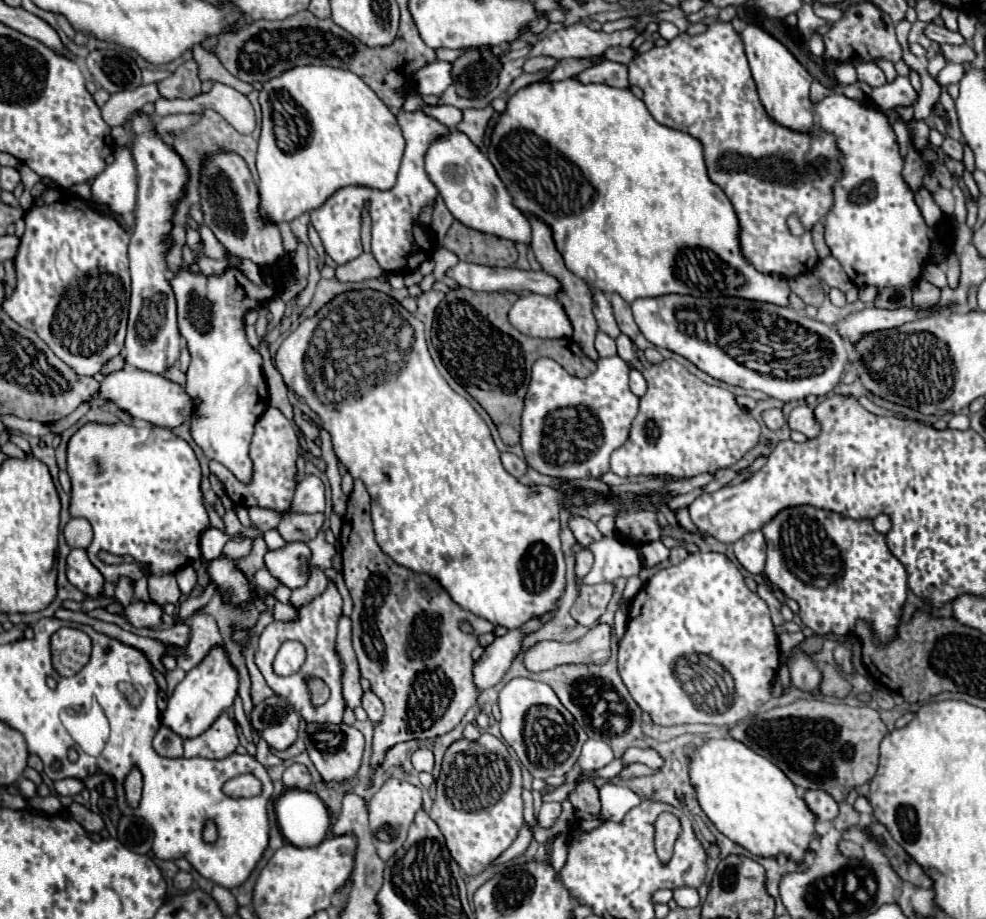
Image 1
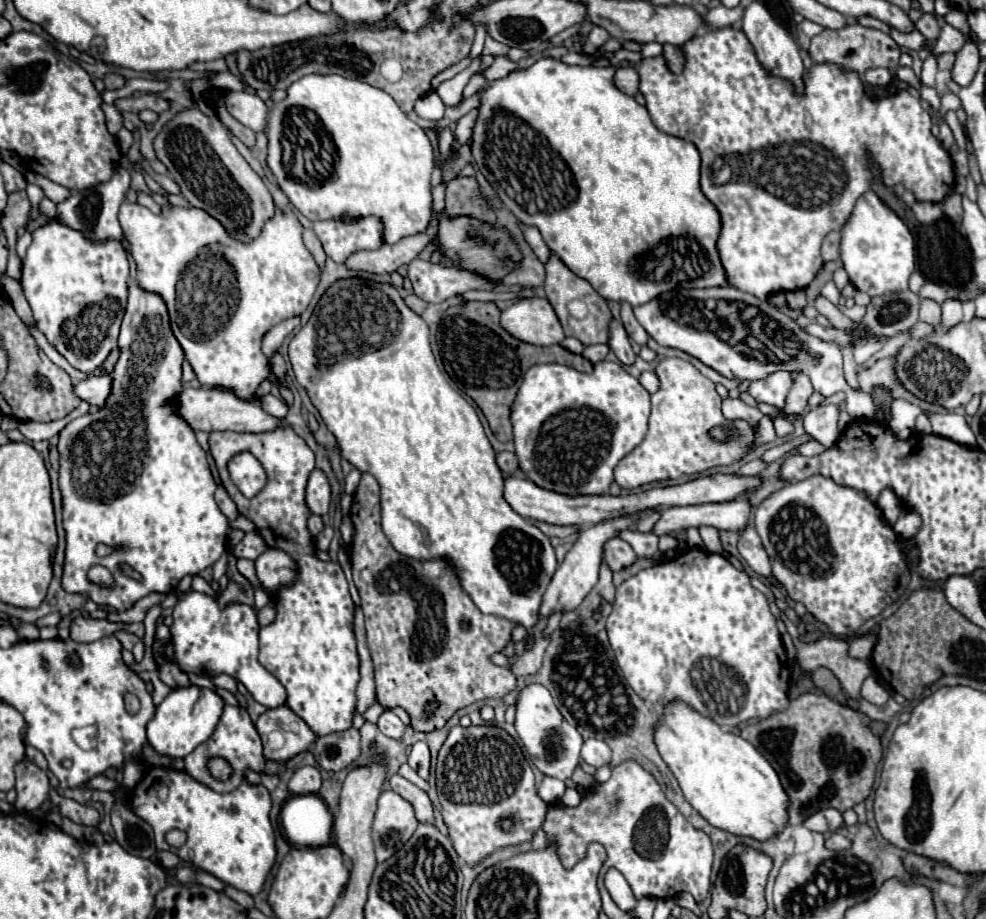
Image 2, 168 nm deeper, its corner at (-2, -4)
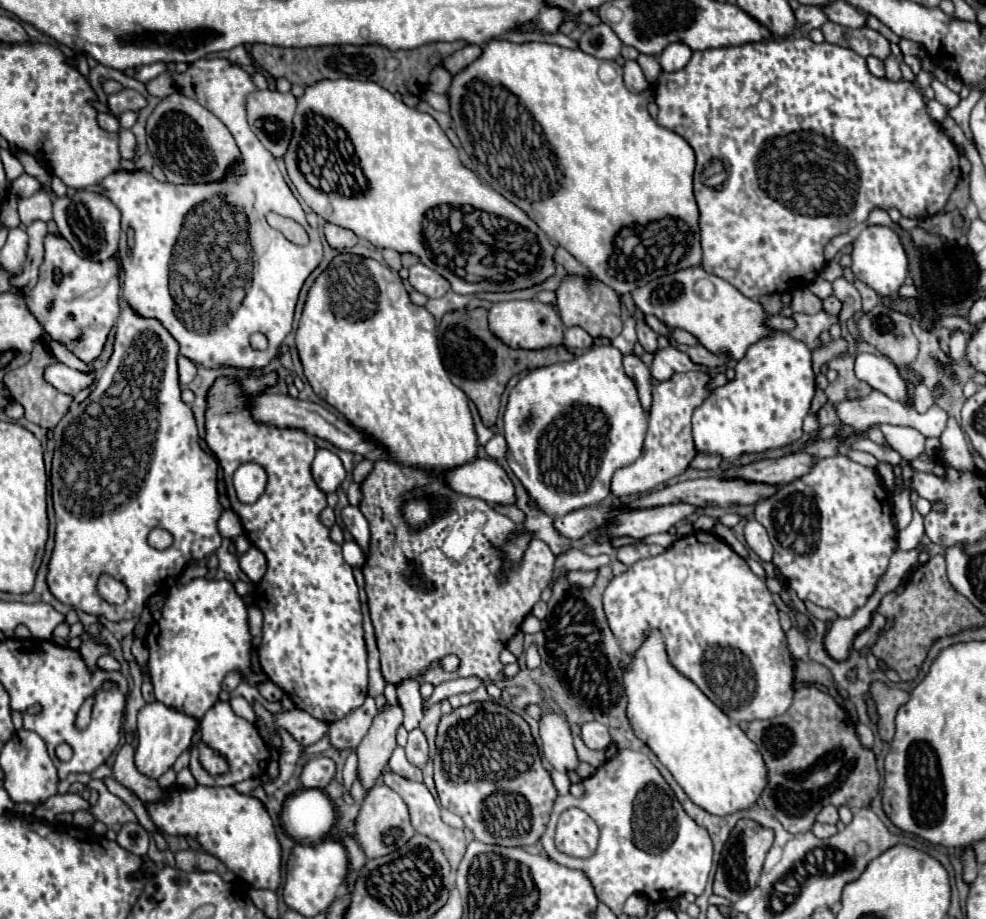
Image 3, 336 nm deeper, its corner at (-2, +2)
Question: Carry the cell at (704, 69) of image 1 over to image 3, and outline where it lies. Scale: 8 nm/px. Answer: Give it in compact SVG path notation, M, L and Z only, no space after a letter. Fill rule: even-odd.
M793 35L791 39L769 39L769 41L757 41L757 43L745 43L745 45L733 45L733 47L717 47L717 49L705 49L695 51L691 61L681 71L661 71L655 85L655 103L659 105L657 123L675 131L681 135L695 151L697 155L697 167L695 167L695 197L699 205L699 225L701 225L701 247L703 247L703 269L711 275L717 275L721 279L727 279L733 283L745 297L757 299L767 293L785 293L795 291L801 287L807 287L825 267L823 247L839 233L847 233L847 229L855 227L857 223L863 223L873 207L891 209L897 207L901 215L905 217L931 217L943 205L947 203L951 191L955 189L961 169L959 169L959 153L953 141L943 133L941 125L937 125L929 113L927 103L919 95L919 91L913 87L913 83L907 81L889 81L873 77L867 71L865 59L851 49L837 47L831 43L813 43L809 37ZM761 99L767 99L771 103L773 115L769 119L763 119L757 113L757 103Z

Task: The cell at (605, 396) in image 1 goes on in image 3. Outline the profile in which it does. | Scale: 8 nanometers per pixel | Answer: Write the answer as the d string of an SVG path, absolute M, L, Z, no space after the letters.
M593 345L573 361L547 365L527 373L511 391L503 415L507 439L507 461L525 485L533 501L549 515L565 515L585 505L595 505L611 491L611 477L619 467L631 465L643 449L647 433L647 411L643 411L637 387L621 365L621 351L613 345Z

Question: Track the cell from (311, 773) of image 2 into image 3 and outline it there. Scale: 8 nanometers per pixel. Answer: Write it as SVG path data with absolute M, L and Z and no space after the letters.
M313 757L301 771L301 785L305 789L325 789L335 775L335 763L327 757Z

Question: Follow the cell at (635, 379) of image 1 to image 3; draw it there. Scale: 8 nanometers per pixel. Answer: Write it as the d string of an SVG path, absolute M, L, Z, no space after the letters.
M669 345L661 351L655 353L655 359L649 367L651 377L657 381L667 381L673 373L681 373L681 371L707 371L703 365L693 363L685 353L681 353L677 347Z

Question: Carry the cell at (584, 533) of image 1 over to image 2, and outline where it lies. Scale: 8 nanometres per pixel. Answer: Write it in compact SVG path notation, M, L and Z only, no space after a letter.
M609 539L609 543L605 543L605 555L603 561L611 567L611 571L621 571L625 567L631 567L635 563L637 555L631 549L629 543L617 539Z

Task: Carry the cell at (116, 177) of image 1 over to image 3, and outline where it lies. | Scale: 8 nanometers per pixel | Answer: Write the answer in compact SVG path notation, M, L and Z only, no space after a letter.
M71 191L65 197L53 197L53 219L59 227L59 233L71 243L77 255L91 261L105 261L117 255L119 231L121 231L121 213L97 191Z

